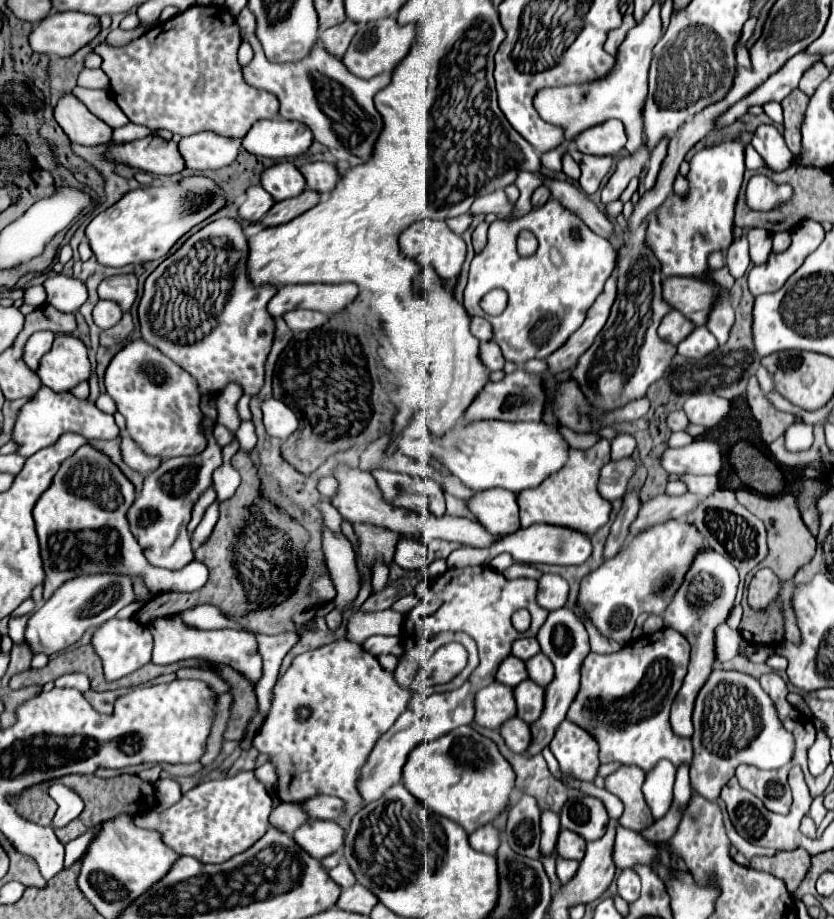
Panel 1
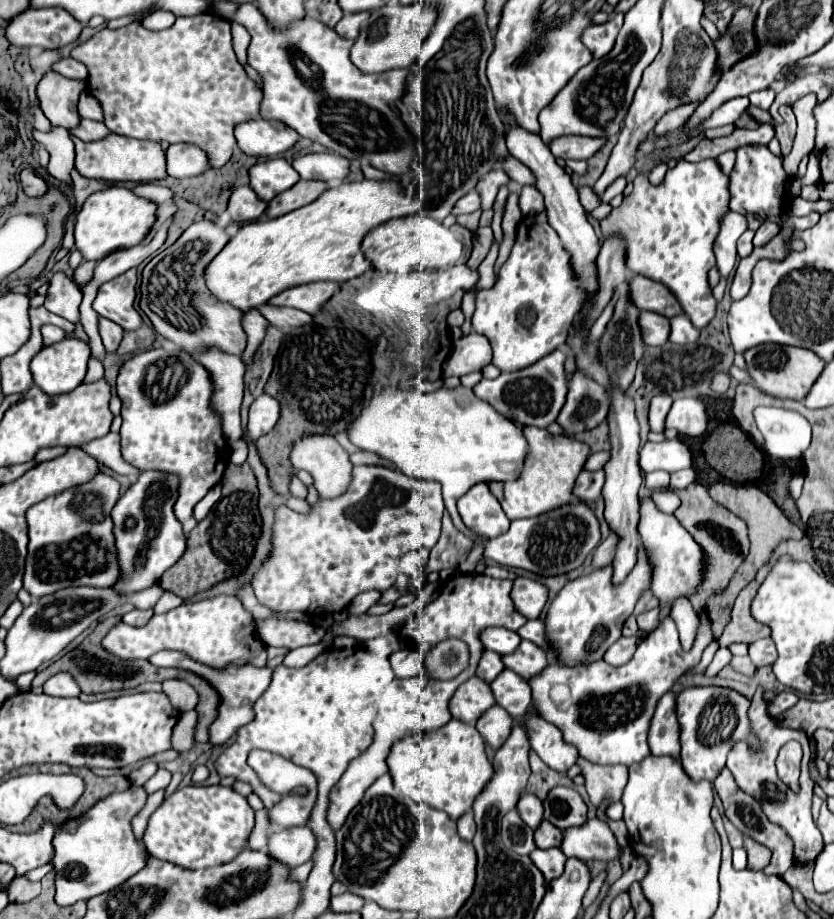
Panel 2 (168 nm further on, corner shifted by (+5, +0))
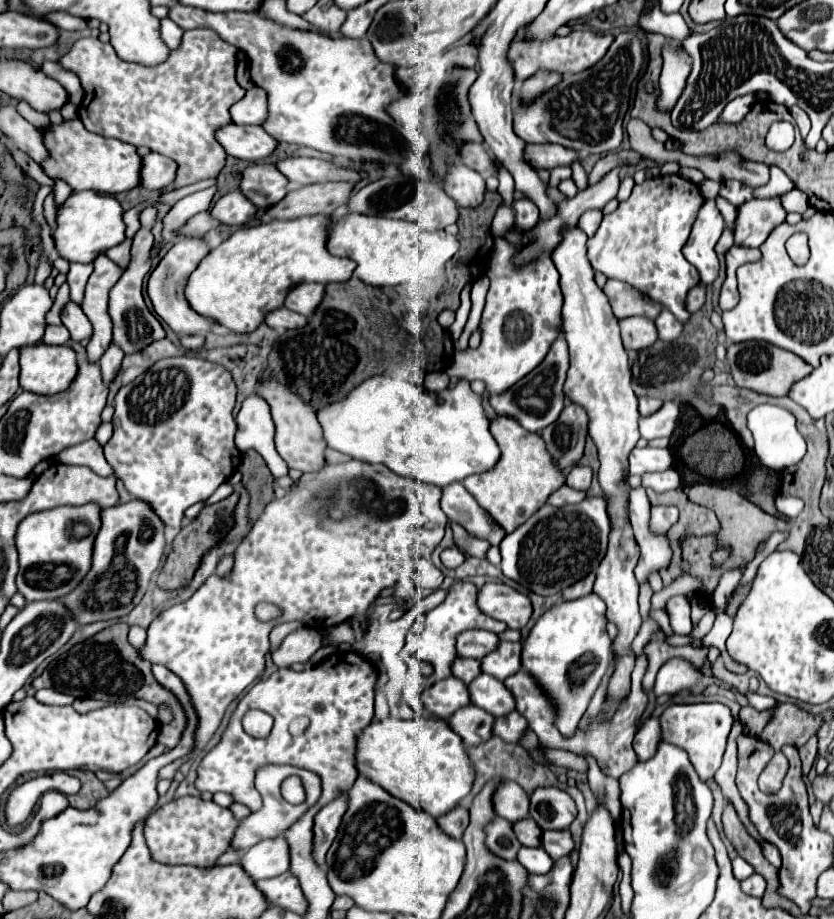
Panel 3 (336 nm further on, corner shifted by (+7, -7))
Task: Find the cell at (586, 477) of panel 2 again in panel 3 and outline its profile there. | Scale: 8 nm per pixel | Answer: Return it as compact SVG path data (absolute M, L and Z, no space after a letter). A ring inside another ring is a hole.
M566 484L564 486L560 486L554 494L550 494L550 498L548 498L548 502L546 504L550 504L550 506L564 506L564 504L578 504L578 502L582 502L586 498L586 492L580 492L580 490L572 490L572 488L568 488Z

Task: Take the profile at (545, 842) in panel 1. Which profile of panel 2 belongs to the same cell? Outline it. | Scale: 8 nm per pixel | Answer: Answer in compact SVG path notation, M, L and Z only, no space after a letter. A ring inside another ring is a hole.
M522 793L516 809L520 811L520 817L524 819L524 823L532 829L540 827L542 819L544 819L544 807L542 807L542 801L536 799L536 795L530 795L530 793Z

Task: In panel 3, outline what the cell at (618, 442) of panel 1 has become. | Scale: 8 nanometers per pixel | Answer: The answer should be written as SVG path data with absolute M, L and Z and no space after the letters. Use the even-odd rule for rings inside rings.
M574 466L566 476L566 484L574 490L588 490L590 480L592 480L592 470L588 466Z

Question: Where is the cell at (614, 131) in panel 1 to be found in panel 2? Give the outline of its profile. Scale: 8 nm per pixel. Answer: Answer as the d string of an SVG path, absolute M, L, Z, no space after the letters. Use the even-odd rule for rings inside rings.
M572 135L572 137L554 139L550 143L550 151L562 159L590 159L606 145L606 141L608 139L588 139Z

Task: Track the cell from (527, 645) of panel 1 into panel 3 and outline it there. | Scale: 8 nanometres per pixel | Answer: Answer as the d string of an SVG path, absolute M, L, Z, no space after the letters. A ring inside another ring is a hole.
M466 630L456 638L456 654L462 658L482 658L498 646L498 636L488 630Z

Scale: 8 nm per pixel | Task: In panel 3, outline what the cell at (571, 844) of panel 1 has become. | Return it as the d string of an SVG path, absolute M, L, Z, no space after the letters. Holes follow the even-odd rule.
M522 818L522 822L514 822L514 834L518 842L522 842L522 846L532 846L532 848L540 846L542 830L530 818Z

